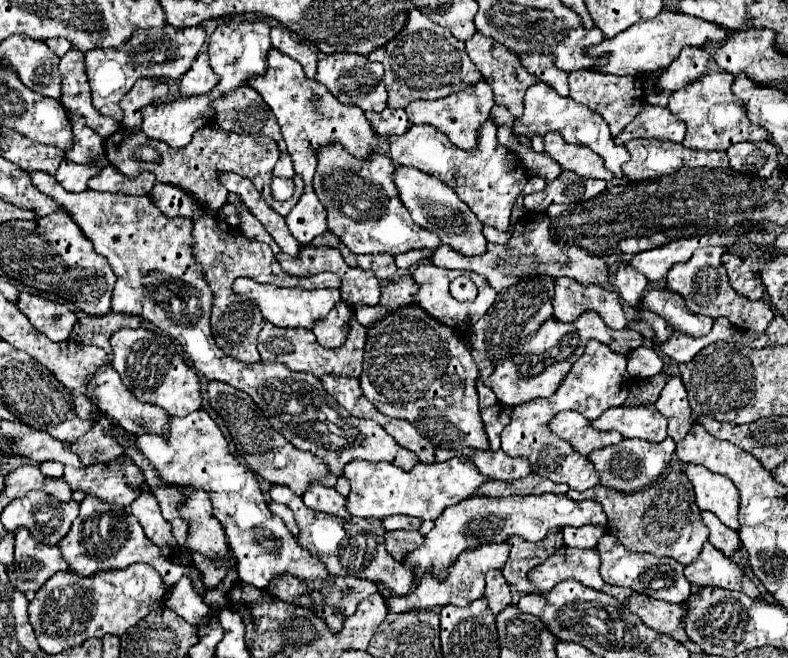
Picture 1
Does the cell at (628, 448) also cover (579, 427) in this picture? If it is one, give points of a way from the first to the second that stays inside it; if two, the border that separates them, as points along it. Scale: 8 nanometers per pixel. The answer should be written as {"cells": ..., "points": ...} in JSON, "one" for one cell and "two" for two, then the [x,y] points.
{"cells":"two","points":[[588,456],[597,449],[602,449],[603,447],[608,447],[609,445],[617,445],[617,443],[620,443],[624,438]]}

